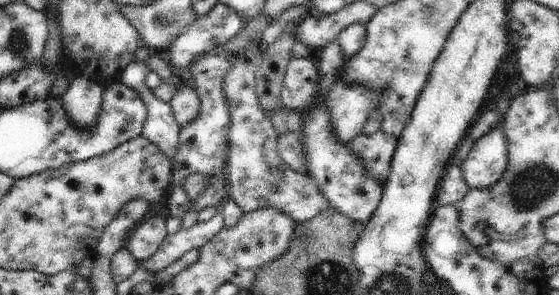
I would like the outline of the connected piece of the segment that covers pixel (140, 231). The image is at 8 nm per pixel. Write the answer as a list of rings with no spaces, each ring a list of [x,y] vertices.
[[[163,209],[157,214],[152,214],[132,234],[127,248],[138,263],[144,262],[146,258],[151,258],[152,254],[158,250],[158,246],[167,234],[166,220],[166,210]]]

